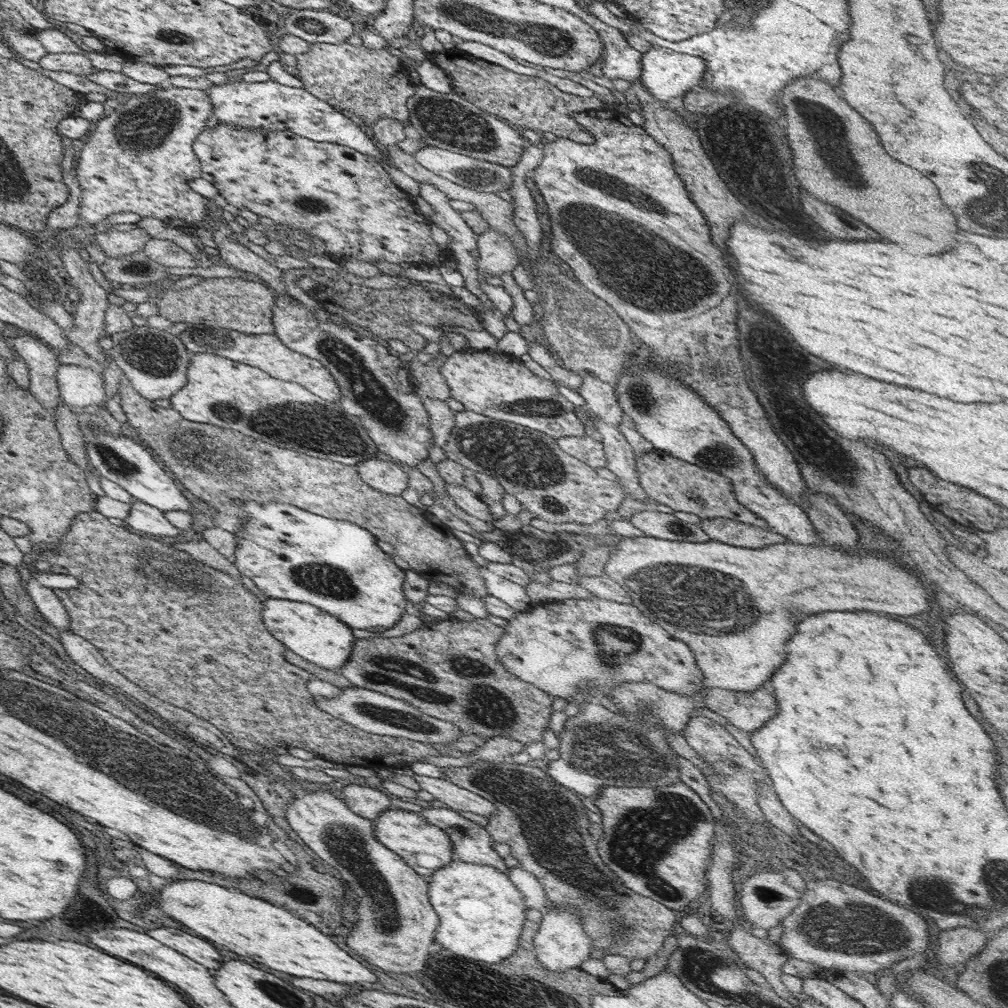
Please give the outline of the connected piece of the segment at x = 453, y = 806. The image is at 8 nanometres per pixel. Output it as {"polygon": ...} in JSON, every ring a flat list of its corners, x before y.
{"polygon":[[414,775,413,778,422,790,430,792,436,798,438,805,447,806,452,811,467,811,487,818,496,813,493,802,486,800,478,793,456,786,446,778,433,778,424,775]]}

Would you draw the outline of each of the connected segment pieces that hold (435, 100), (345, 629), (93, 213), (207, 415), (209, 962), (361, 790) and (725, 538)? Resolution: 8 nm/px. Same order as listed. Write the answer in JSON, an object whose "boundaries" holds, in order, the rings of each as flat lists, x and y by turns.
{"boundaries":[[[424,85,416,86,416,94,407,102,408,120,429,145,472,158,513,168,523,153,525,140,500,118,478,108,460,93,441,93]],[[267,597,263,600,261,614,266,628,274,638,298,656,302,656,302,658,322,668,335,671,342,668,344,662,350,660,353,643,356,640,352,635,352,629,328,612,320,610,317,606]],[[164,86,131,96,126,104,100,118,85,137,74,173,82,191,80,219,100,224,110,214,132,212,165,222,180,217,198,226,206,218,206,197,188,185,188,180,202,176,200,159,192,146,211,121,212,110,208,92]],[[191,353,187,382,180,389,169,399,170,403,174,407,173,410,178,412,182,418,192,422,231,428,280,448,314,458,328,459,347,466,355,466,372,459,379,451,360,419,345,414,338,402,330,403,315,396,298,383,273,378,260,368,233,362,216,354]],[[162,926,147,932,152,938,184,954,187,958,198,961,211,971,218,970,222,966,222,962,225,961,224,957,220,956,208,942,178,928,164,928]],[[367,784,350,785,343,789,347,808,357,816,374,822,377,817,390,809,391,796,383,789]],[[724,517,701,519,699,524,710,535,712,541,732,546,759,549,789,542,786,536,782,536,774,530,764,530]]]}

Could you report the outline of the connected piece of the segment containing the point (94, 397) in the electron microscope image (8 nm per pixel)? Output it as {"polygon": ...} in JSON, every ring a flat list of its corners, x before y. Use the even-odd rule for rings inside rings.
{"polygon":[[62,364,57,371,59,396,72,409,84,409,87,406,100,406,108,398,108,383,102,374,80,366]]}

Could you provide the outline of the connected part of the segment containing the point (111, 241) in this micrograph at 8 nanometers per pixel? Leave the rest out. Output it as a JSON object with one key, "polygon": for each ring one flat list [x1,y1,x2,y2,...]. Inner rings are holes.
{"polygon":[[136,228,129,231,115,230,108,237,96,236,96,242,98,242,100,250,106,253,106,256,120,258,120,256,140,252,150,238,146,230]]}

